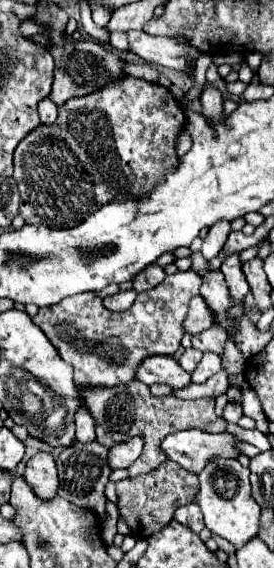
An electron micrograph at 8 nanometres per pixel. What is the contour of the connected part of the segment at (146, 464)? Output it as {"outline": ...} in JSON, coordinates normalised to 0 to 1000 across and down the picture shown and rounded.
{"outline":[[[478,669],[464,676],[427,676],[405,683],[361,683],[325,680],[303,683],[303,704],[325,722],[325,729],[347,736],[347,761],[354,778],[383,789],[405,789],[420,782],[464,778],[493,768],[522,771],[522,796],[493,810],[493,817],[471,824],[471,838],[507,838],[566,827],[588,815],[602,813],[602,796],[588,792],[588,778],[609,764],[646,757],[755,757],[755,761],[799,761],[821,757],[821,739],[785,732],[785,704],[777,701],[734,701],[734,704],[661,704],[639,697],[558,697],[544,680]]]}

